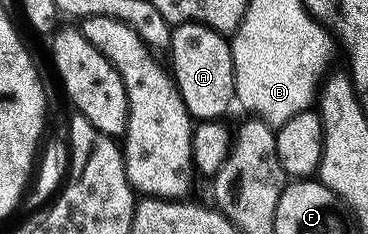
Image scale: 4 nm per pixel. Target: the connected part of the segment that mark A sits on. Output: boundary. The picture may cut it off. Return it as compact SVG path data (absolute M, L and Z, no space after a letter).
M185 23L184 25L174 26L170 30L171 32L171 65L169 61L169 72L172 77L175 78L175 86L179 89L181 99L185 103L185 107L189 111L189 115L196 122L206 121L220 121L222 122L227 116L226 113L230 111L231 105L236 104L235 100L235 64L233 63L233 51L231 50L231 41L220 35L217 31L213 31L213 27L205 27L204 25L198 25L197 23Z

